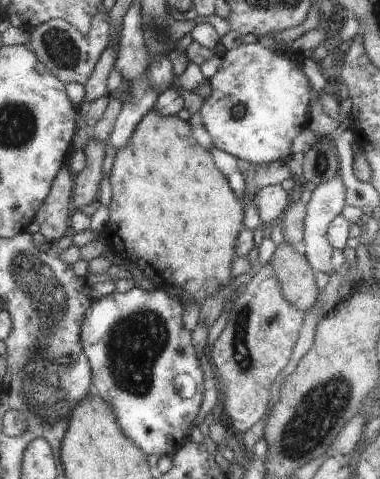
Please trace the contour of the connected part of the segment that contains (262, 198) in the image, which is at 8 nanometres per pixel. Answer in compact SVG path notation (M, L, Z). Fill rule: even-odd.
M267 185L257 191L254 196L254 205L263 223L275 223L281 219L284 210L291 203L288 191L281 185Z

